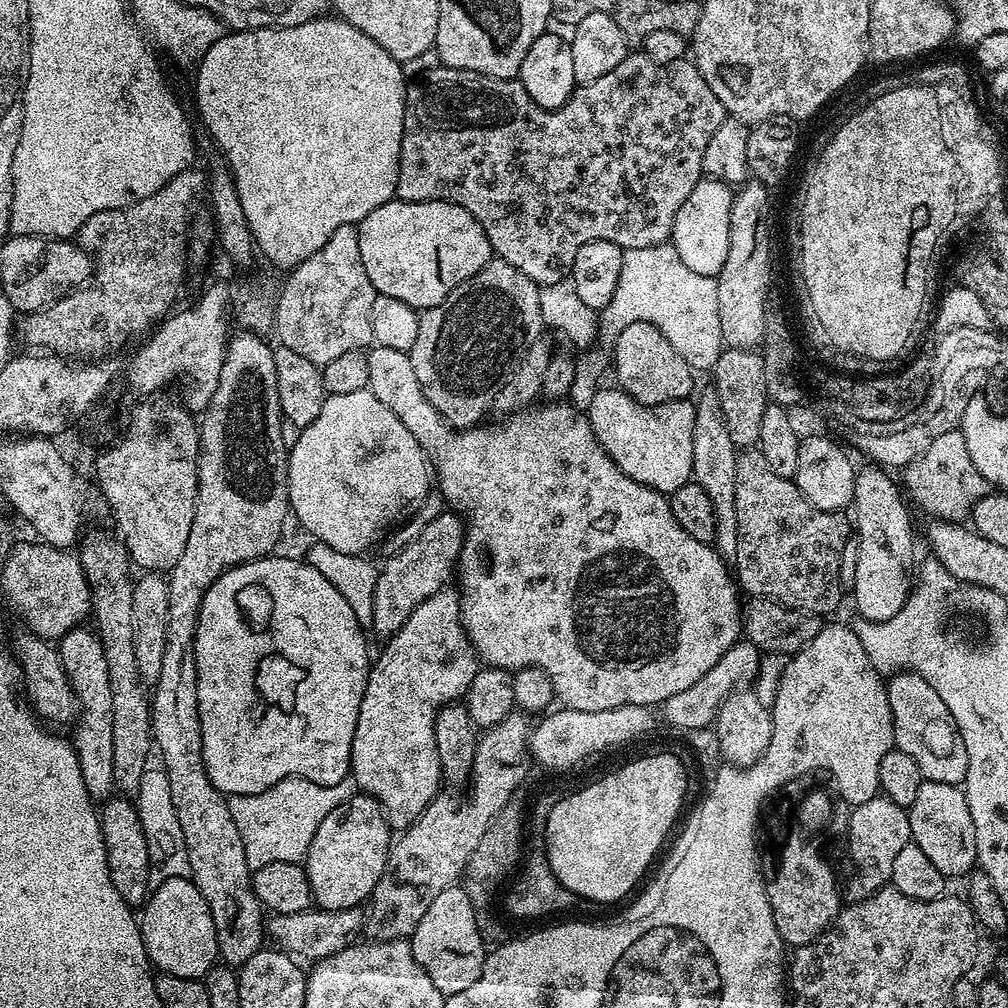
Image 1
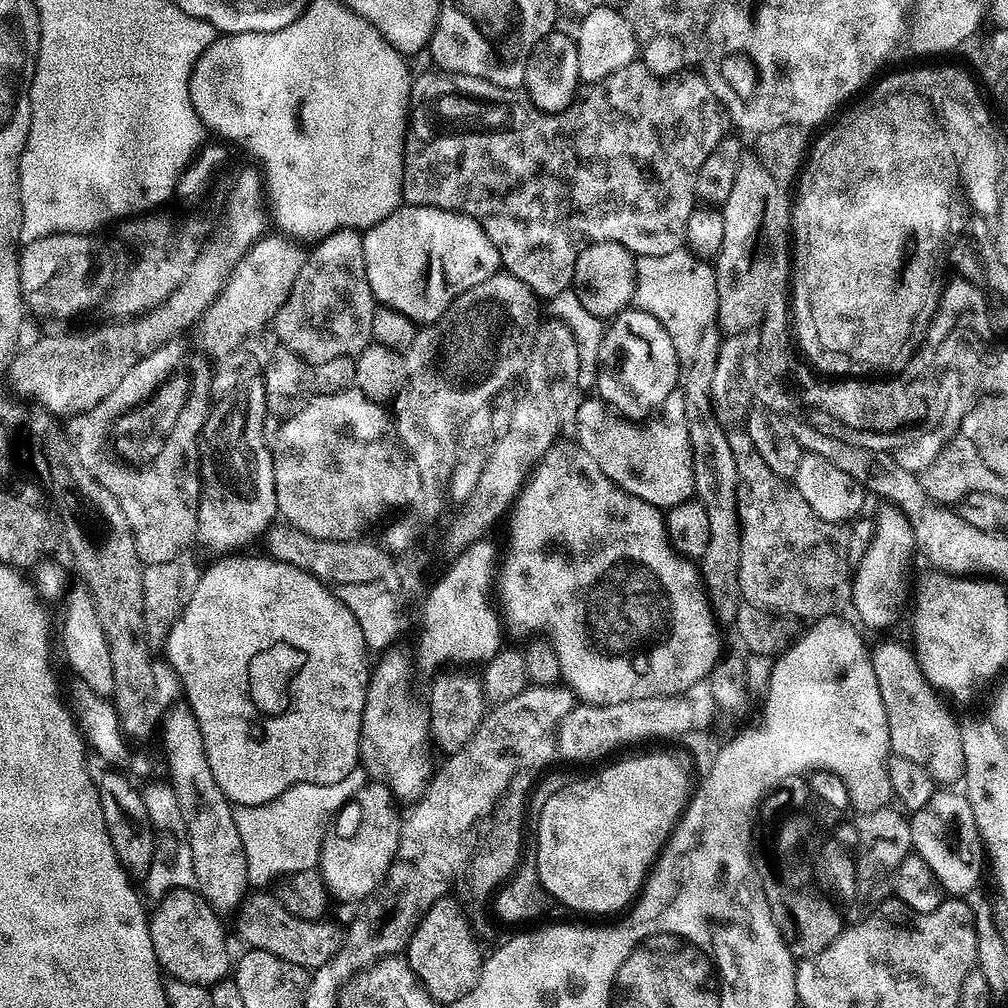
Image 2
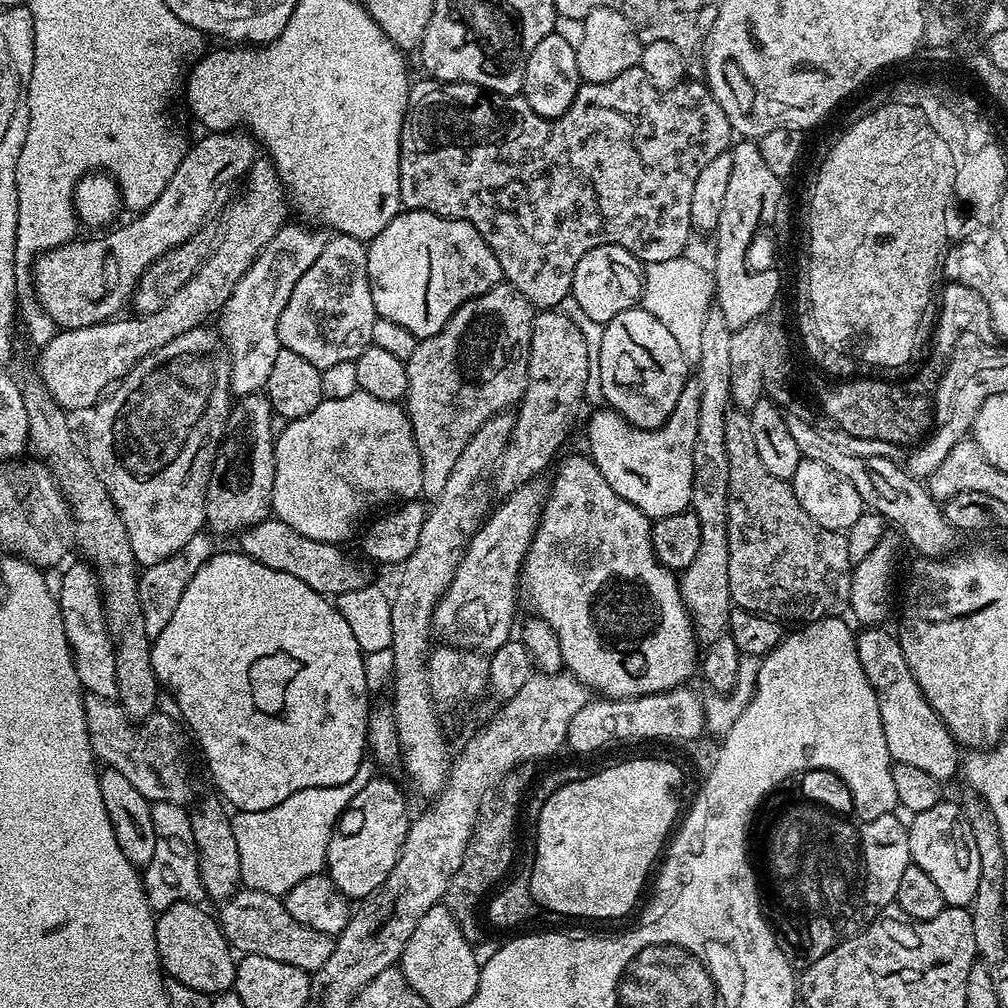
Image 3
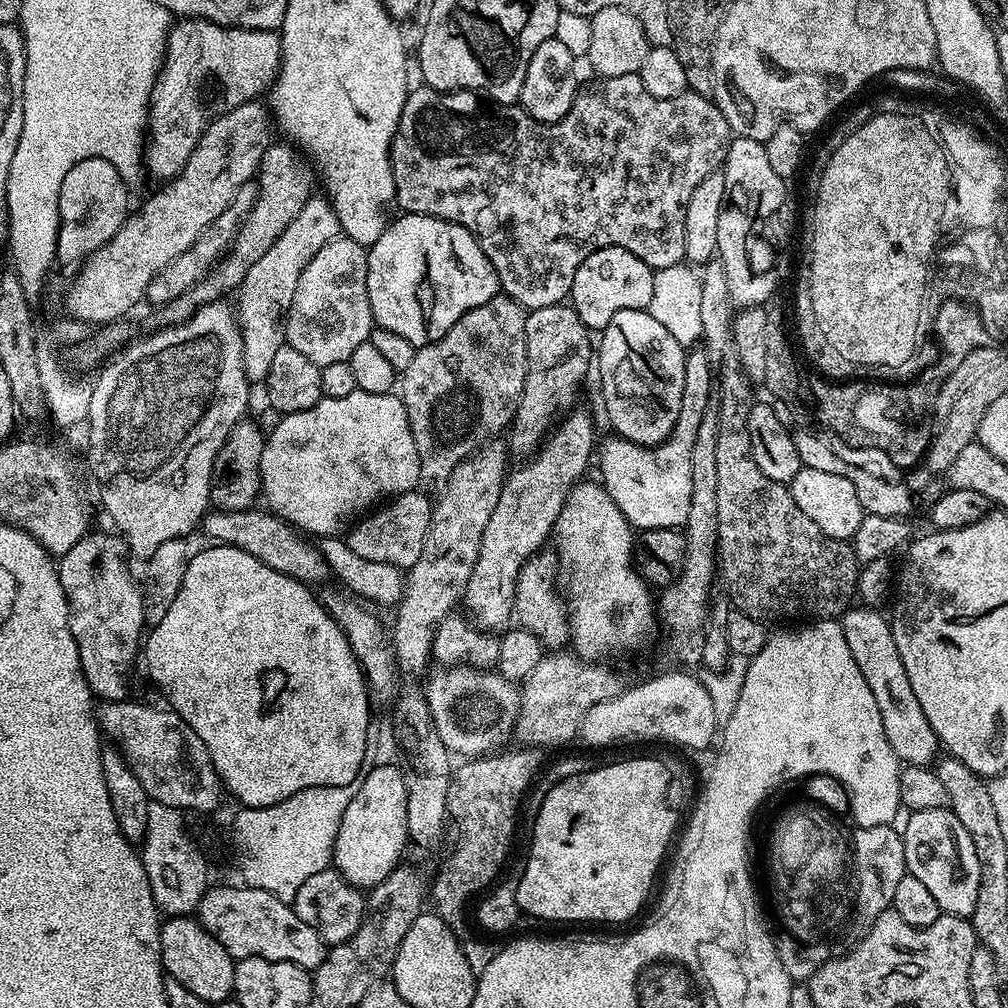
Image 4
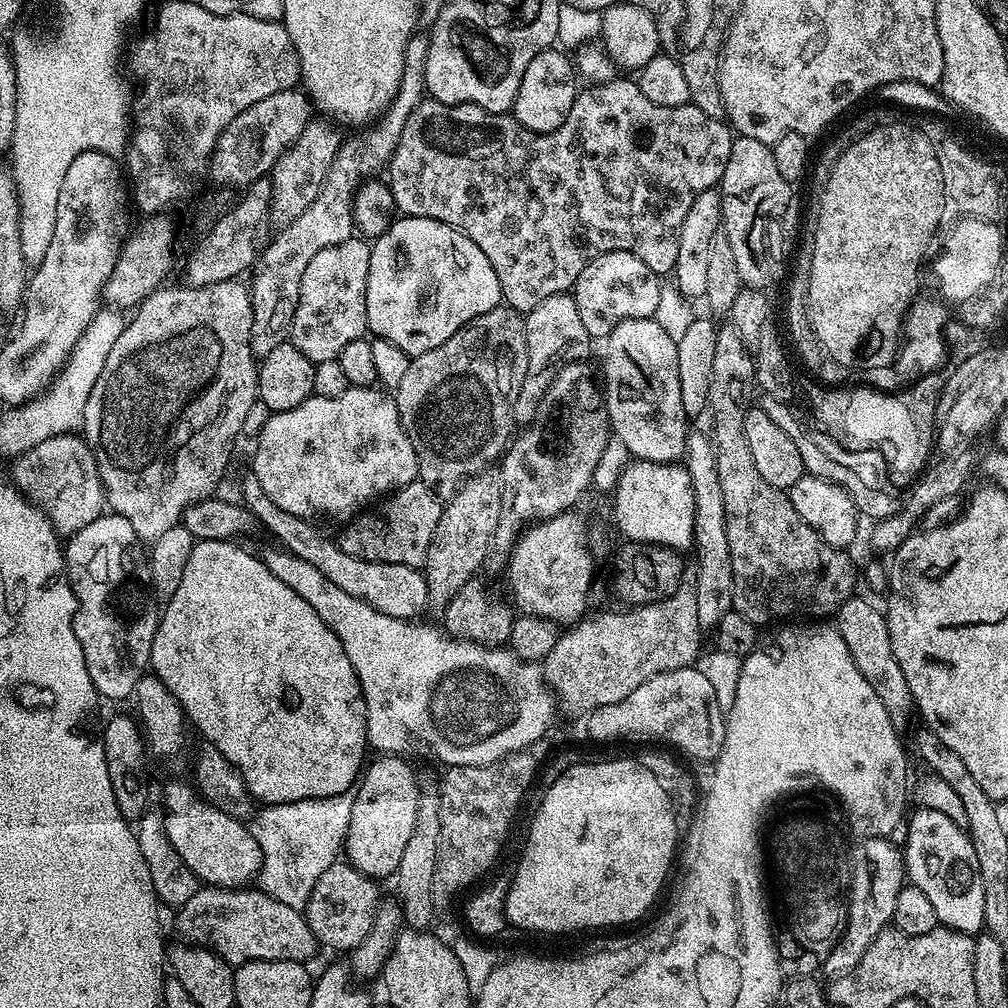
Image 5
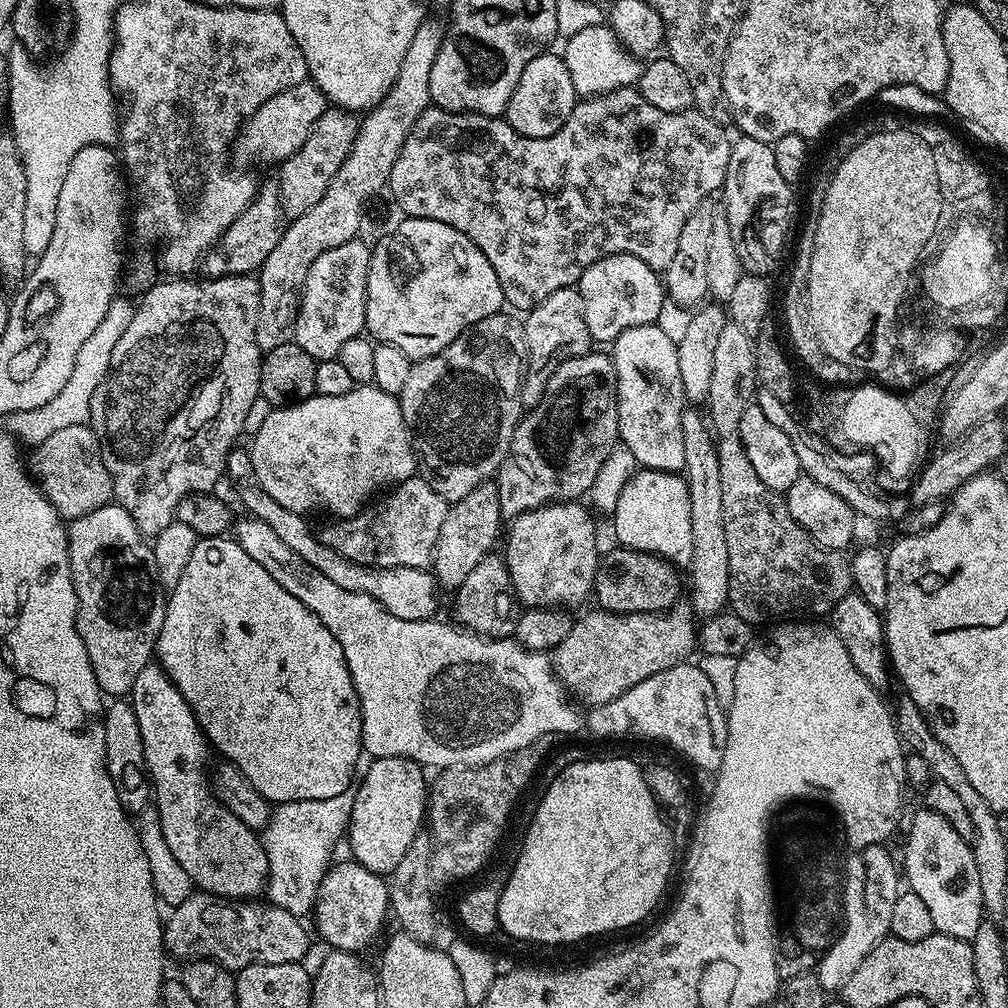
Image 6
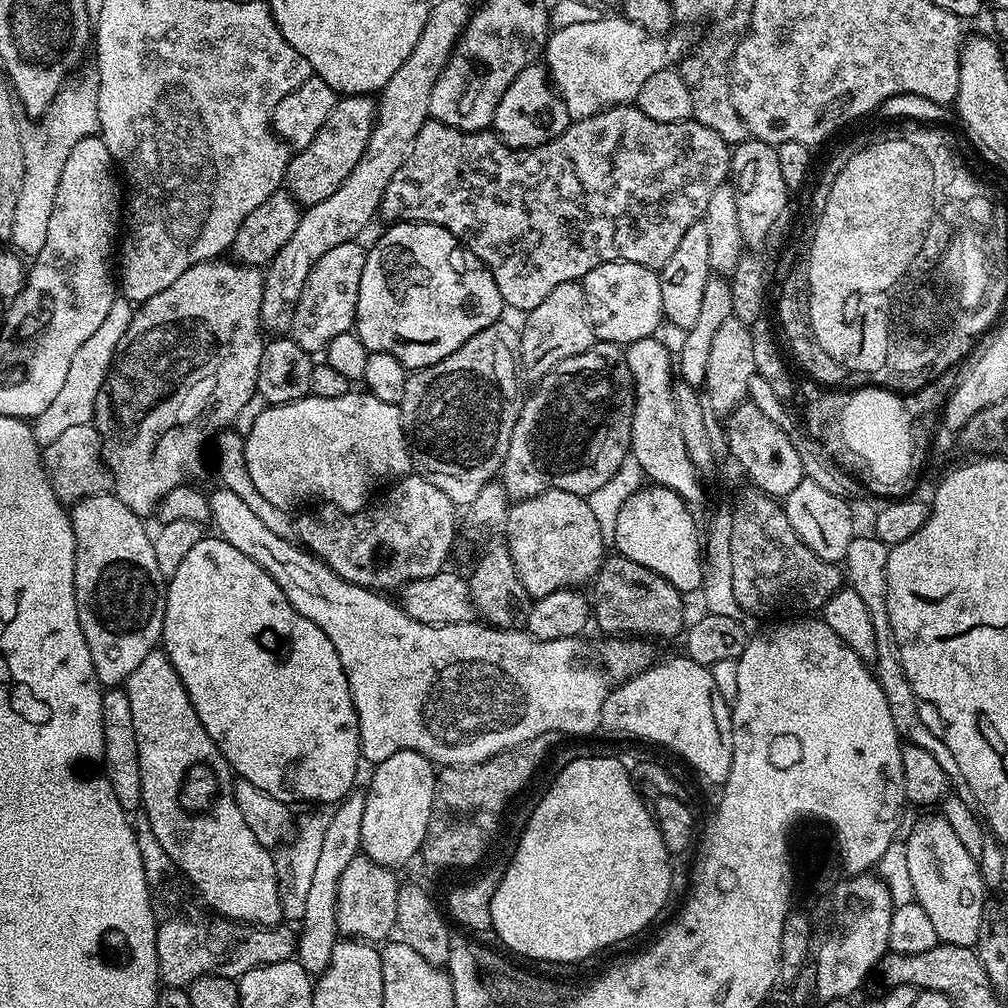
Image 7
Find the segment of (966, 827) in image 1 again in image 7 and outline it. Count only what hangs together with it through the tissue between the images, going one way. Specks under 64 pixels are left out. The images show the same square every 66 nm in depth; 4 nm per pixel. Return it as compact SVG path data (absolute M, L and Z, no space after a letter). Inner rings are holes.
M940 814L918 821L909 830L904 844L915 903L926 910L940 943L975 949L978 925L986 903L986 885L980 876L977 857L972 856L966 846L962 846L950 822L946 822Z

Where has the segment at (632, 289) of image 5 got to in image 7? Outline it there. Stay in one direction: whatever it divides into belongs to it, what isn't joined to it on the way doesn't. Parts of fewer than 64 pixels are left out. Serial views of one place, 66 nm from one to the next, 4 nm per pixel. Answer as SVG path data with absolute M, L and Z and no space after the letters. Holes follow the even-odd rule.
M629 260L602 262L602 266L594 266L594 270L584 276L582 283L592 335L597 341L627 346L659 333L664 311L657 269L638 266L638 262Z

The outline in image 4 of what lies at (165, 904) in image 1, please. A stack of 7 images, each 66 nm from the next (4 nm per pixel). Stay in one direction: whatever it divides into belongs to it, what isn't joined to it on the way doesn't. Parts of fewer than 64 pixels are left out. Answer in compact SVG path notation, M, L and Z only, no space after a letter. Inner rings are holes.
M191 915L168 916L161 923L160 962L171 979L182 982L209 1006L219 1006L234 993L234 959Z

